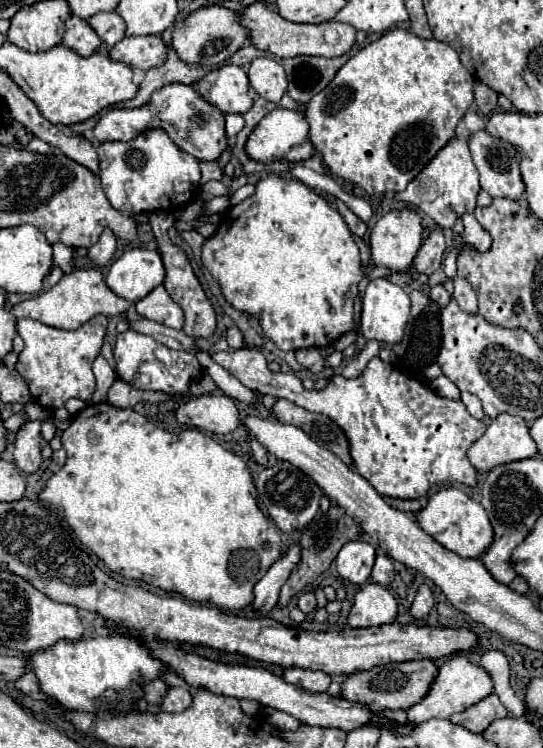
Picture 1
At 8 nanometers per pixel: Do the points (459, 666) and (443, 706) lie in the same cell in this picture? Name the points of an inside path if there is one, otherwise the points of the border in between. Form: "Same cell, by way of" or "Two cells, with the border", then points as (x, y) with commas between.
Same cell, by way of (439, 698)

